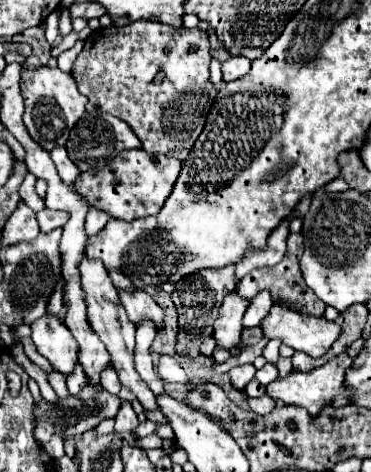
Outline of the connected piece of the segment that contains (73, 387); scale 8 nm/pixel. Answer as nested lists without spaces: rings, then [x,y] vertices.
[[[79,365],[79,367],[75,367],[75,373],[71,373],[71,375],[67,377],[69,393],[71,393],[71,395],[77,395],[85,385],[87,385],[87,383],[85,383],[85,379],[83,379],[83,369],[81,369],[81,365]]]

